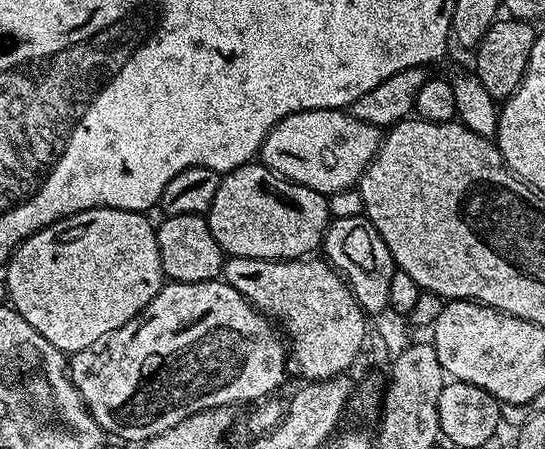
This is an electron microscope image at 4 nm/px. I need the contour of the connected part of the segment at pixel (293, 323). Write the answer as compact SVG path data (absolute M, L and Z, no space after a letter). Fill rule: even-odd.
M227 256L223 262L221 279L233 286L237 294L244 296L264 316L277 322L289 345L289 368L300 376L300 381L328 380L331 376L342 376L351 363L360 359L366 340L369 317L351 293L346 280L327 263L326 259L304 258L301 260L262 260Z

